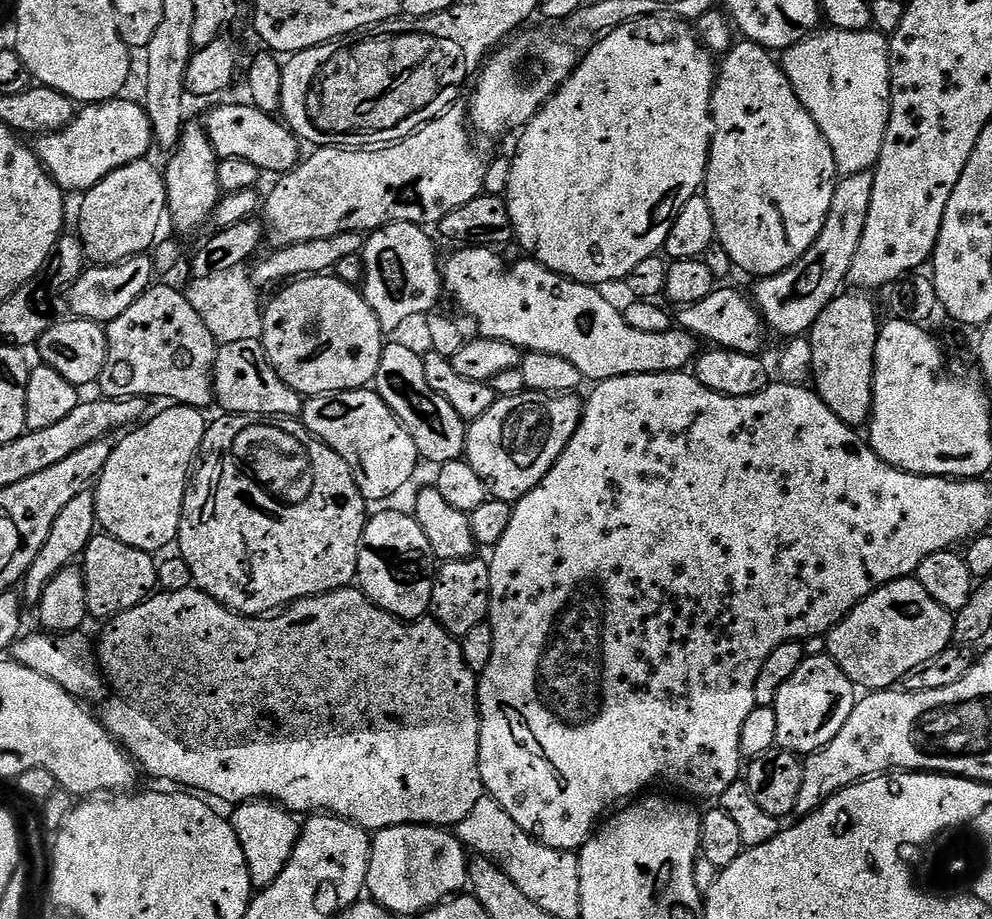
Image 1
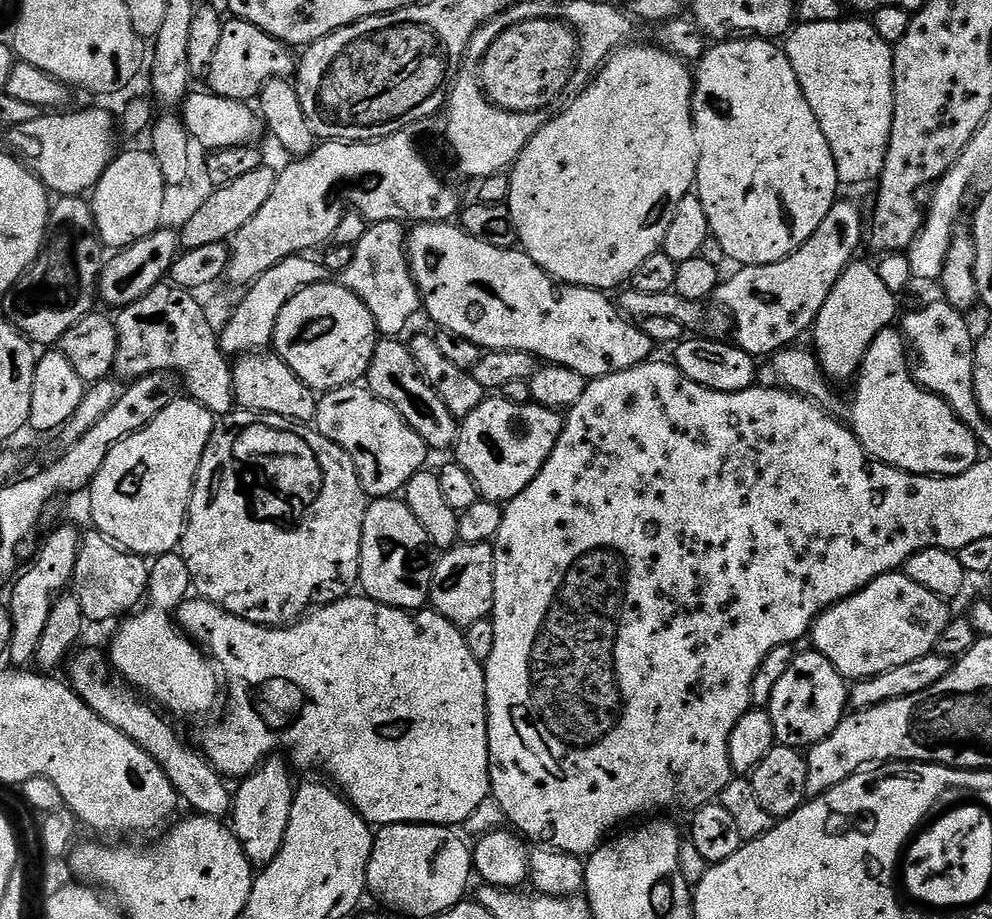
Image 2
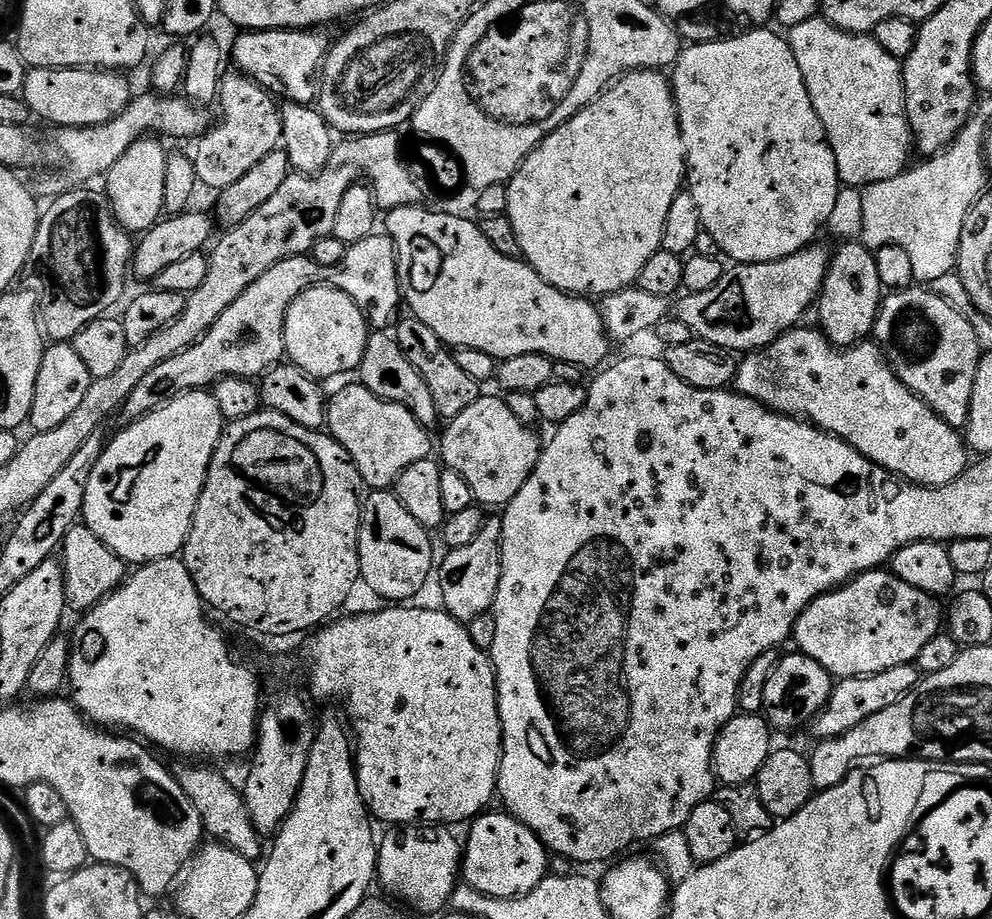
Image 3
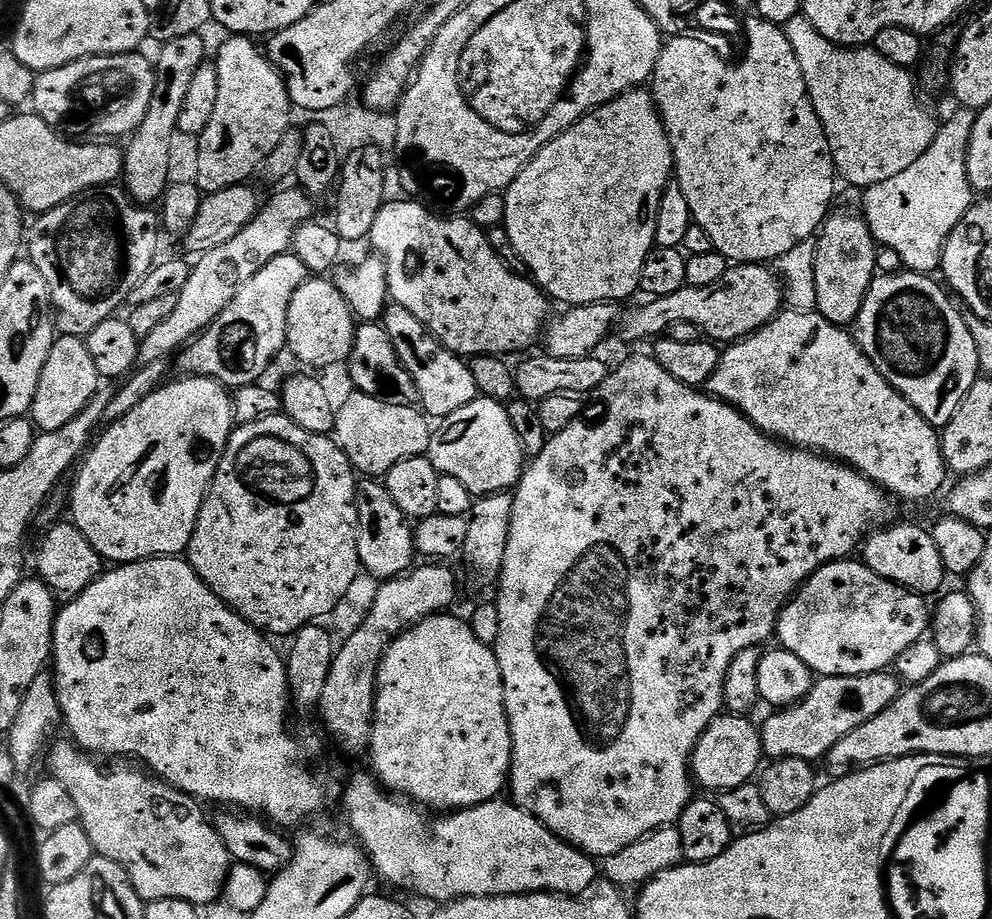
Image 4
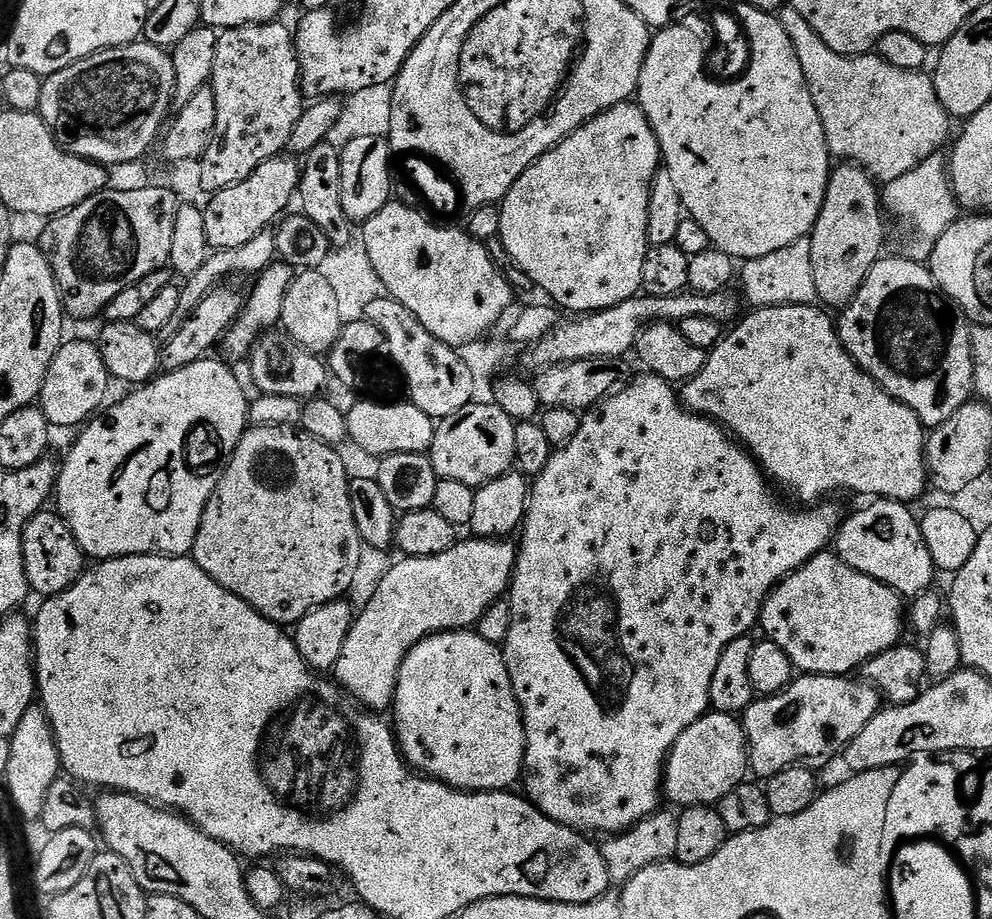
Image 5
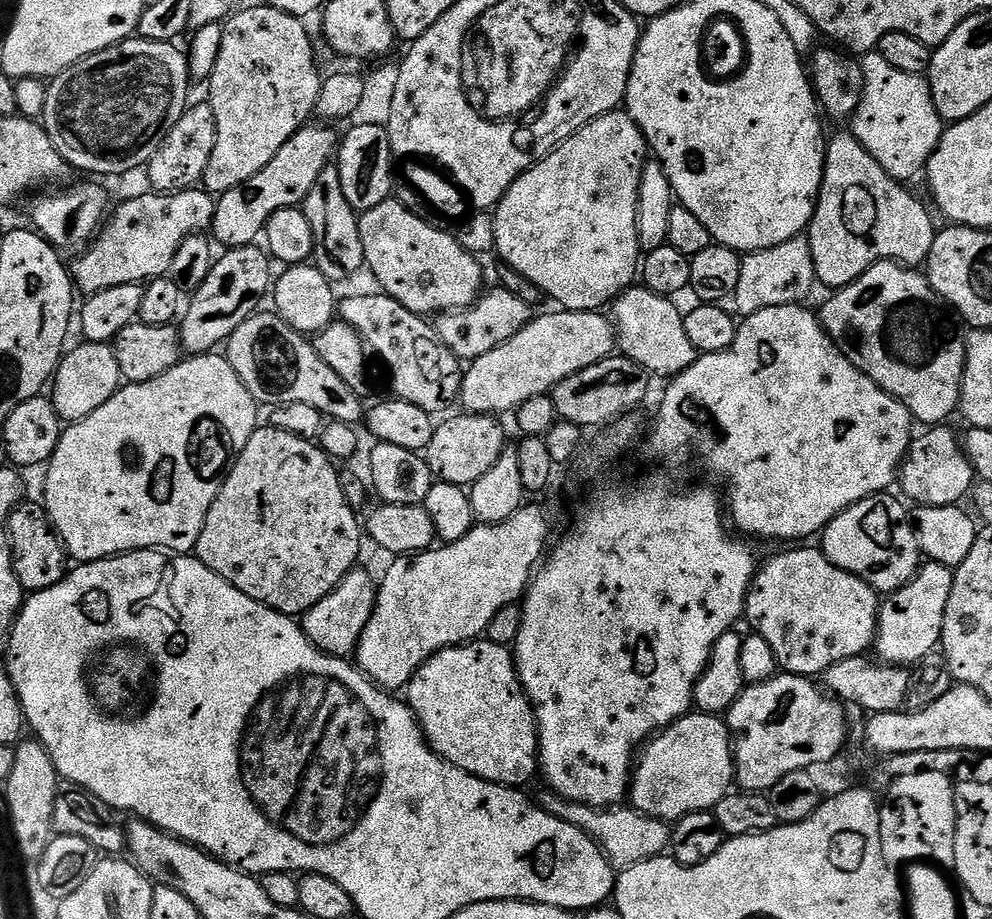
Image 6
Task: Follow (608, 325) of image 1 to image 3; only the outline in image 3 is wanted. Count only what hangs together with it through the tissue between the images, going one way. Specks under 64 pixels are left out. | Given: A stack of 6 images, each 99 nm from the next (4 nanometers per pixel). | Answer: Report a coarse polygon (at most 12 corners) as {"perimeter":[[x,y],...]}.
{"perimeter":[[391,209],[403,303],[449,349],[609,359],[591,299],[475,219]]}

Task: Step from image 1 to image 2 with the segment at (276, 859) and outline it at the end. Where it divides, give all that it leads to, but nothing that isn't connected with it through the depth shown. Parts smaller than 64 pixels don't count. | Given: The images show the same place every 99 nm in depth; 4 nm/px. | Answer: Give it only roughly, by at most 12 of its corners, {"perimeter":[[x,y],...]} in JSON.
{"perimeter":[[269,758],[239,781],[230,827],[246,858],[278,858],[294,783]]}

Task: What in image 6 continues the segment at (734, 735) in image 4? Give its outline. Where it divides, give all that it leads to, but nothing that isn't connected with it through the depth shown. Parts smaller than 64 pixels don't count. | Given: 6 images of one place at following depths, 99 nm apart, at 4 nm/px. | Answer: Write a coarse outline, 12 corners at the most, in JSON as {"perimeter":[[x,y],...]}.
{"perimeter":[[693,710],[643,745],[630,804],[675,822],[733,791],[727,723]]}

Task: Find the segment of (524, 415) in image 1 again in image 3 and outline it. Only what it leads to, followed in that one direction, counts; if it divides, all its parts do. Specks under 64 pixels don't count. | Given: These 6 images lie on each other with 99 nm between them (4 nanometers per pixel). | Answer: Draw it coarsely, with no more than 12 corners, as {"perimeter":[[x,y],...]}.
{"perimeter":[[499,395],[447,421],[439,459],[507,506],[542,440]]}

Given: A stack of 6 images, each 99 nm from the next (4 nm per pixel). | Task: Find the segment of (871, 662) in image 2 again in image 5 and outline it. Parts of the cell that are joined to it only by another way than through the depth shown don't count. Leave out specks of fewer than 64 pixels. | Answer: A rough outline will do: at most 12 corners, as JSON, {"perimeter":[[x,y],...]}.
{"perimeter":[[825,550],[759,627],[813,676],[901,643],[906,604]]}

